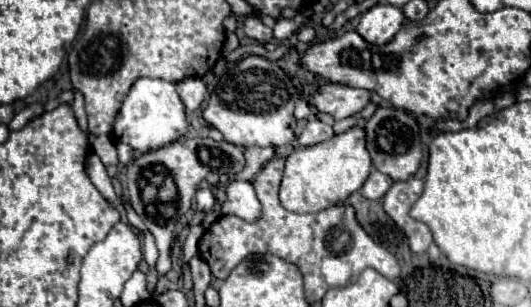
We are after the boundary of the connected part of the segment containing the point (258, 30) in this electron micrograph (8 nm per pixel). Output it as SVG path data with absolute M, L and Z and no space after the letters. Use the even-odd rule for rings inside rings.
M247 16L243 22L243 32L247 38L253 38L257 42L269 42L273 40L273 30L267 28L257 16Z

